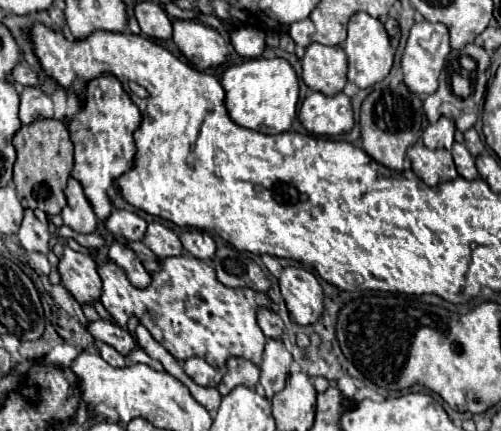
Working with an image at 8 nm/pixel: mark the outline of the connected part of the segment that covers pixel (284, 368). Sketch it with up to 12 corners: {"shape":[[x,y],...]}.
{"shape":[[283,342],[265,344],[259,384],[267,398],[285,388],[293,358]]}

